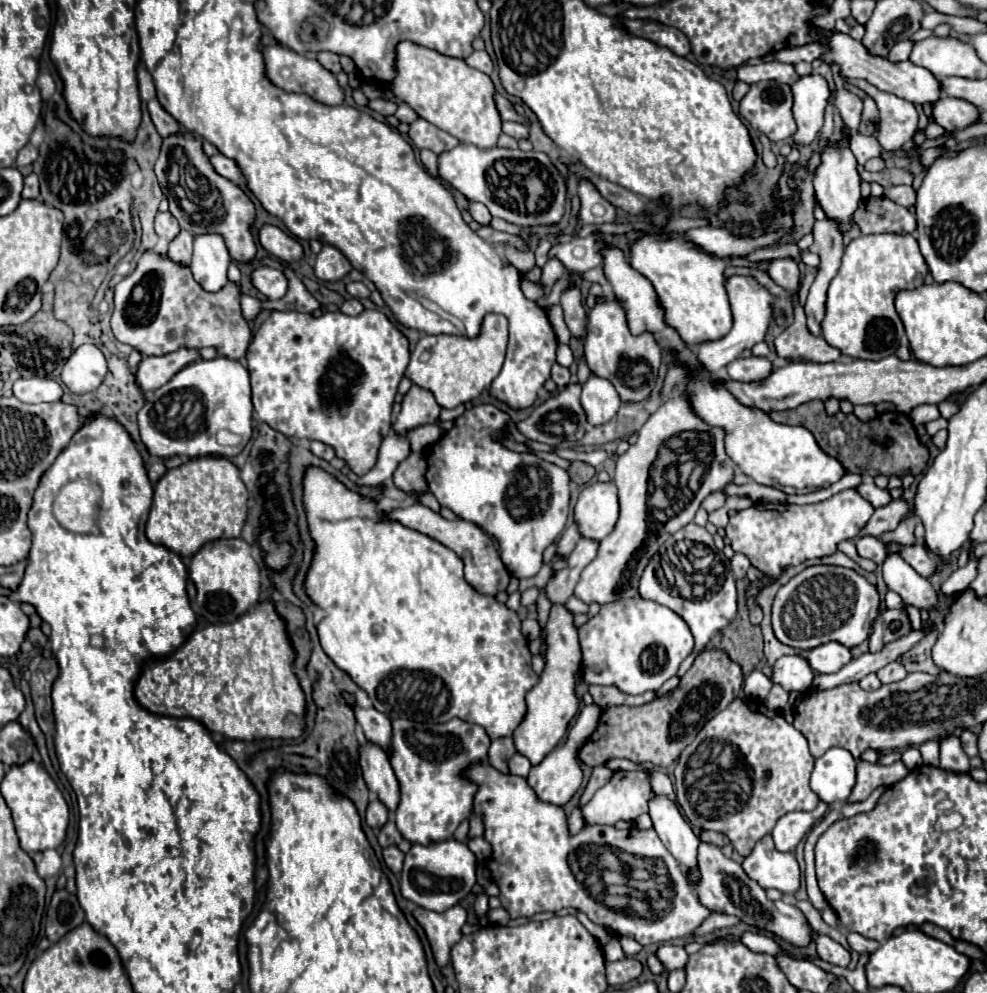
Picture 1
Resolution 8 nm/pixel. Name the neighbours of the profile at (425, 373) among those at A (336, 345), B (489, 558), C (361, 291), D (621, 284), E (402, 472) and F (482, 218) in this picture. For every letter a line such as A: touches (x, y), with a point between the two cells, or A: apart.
A: touches (408, 363)
B: apart
C: apart
D: apart
E: apart
F: apart

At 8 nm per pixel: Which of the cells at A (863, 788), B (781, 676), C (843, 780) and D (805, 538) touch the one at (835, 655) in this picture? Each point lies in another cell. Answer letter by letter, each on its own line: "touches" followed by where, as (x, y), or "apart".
A: apart
B: touches (808, 664)
C: apart
D: apart

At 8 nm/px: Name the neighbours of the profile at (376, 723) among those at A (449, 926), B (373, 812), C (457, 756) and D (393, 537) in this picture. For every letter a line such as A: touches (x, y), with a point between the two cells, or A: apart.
A: apart
B: apart
C: touches (390, 735)
D: touches (382, 712)

